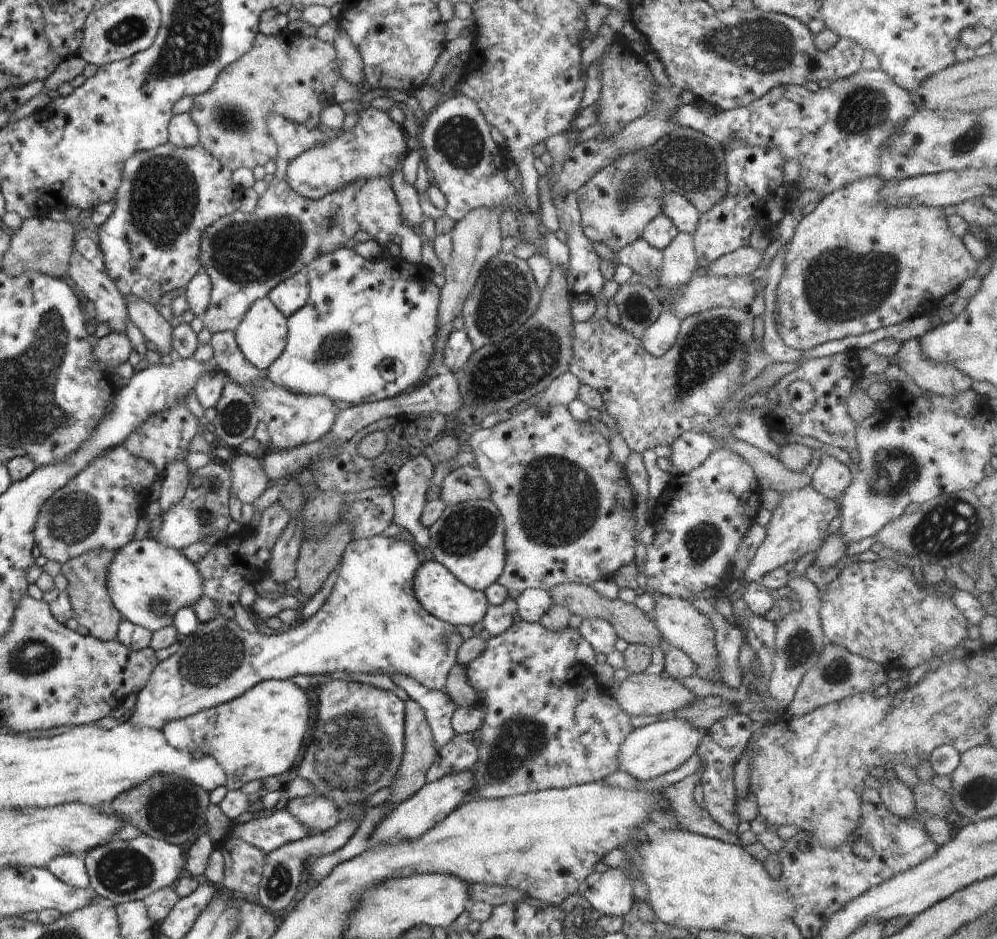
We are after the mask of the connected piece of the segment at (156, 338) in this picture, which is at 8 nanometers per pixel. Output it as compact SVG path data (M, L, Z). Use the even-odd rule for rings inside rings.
M128 296L128 314L132 322L142 332L150 344L154 344L161 355L173 355L172 330L170 322L166 321L160 313L158 307L138 298L138 296Z

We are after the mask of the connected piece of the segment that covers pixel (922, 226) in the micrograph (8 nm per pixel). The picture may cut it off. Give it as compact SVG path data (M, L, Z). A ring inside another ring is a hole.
M870 176L870 178L860 178L840 190L835 190L823 198L813 212L807 216L803 216L801 221L796 226L796 230L792 240L787 244L787 252L785 254L785 267L781 280L777 287L777 306L775 309L774 320L780 338L784 341L786 346L795 348L801 351L807 351L814 348L828 340L840 340L846 336L859 336L872 332L882 326L890 326L900 324L904 320L916 318L922 315L924 308L930 306L930 312L934 308L942 307L942 300L950 292L955 292L956 289L968 278L976 275L976 271L981 261L976 260L968 249L965 247L963 240L952 234L948 228L948 218L942 212L941 208L934 206L920 206L920 204L906 204L906 206L890 206L886 202L884 196L884 186L886 181L879 176Z

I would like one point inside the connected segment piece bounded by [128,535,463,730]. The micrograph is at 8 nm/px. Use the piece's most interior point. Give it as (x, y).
(371, 622)

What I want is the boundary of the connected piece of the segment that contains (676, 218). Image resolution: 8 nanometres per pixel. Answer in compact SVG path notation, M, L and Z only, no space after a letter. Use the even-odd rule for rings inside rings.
M665 191L661 198L660 210L662 210L662 214L670 218L670 222L676 225L679 232L692 235L700 220L700 212L679 194Z

